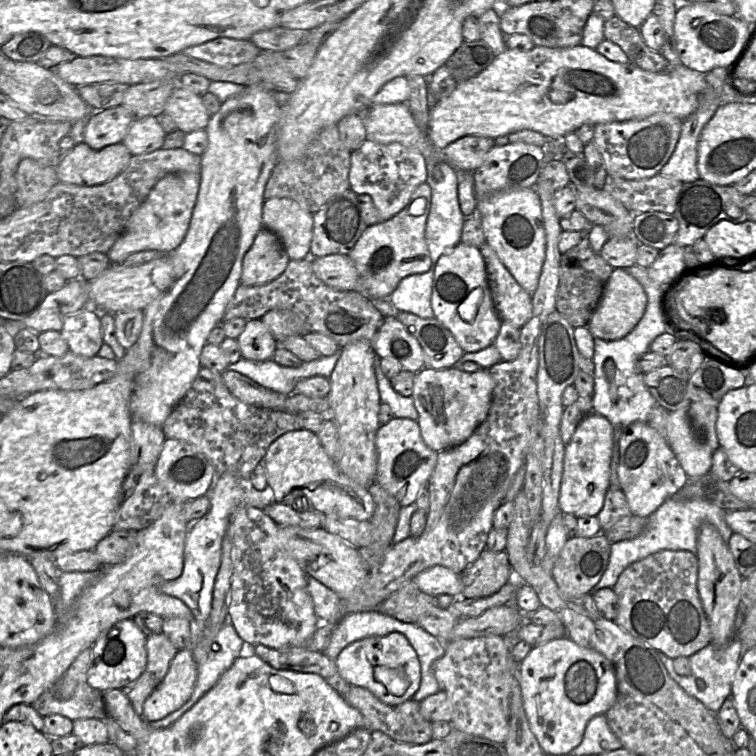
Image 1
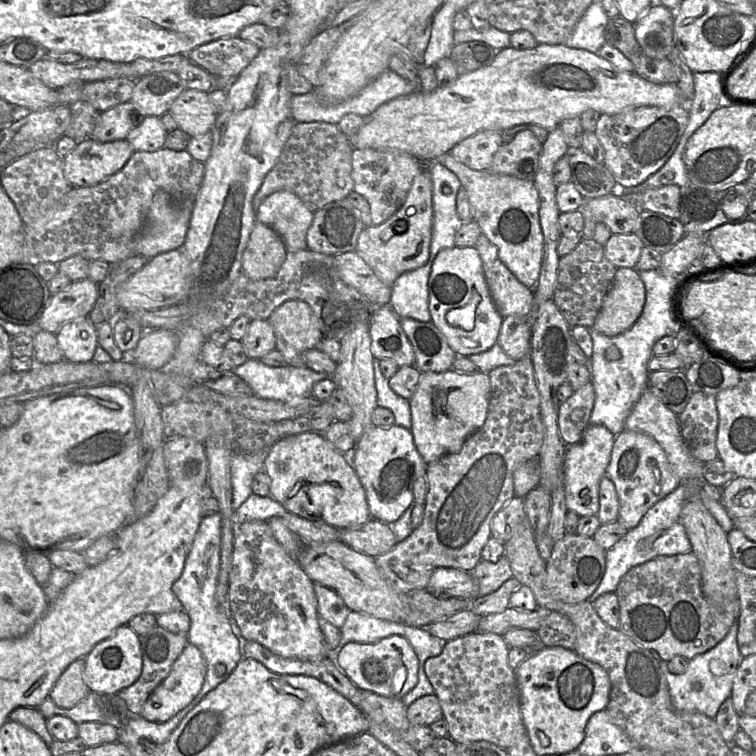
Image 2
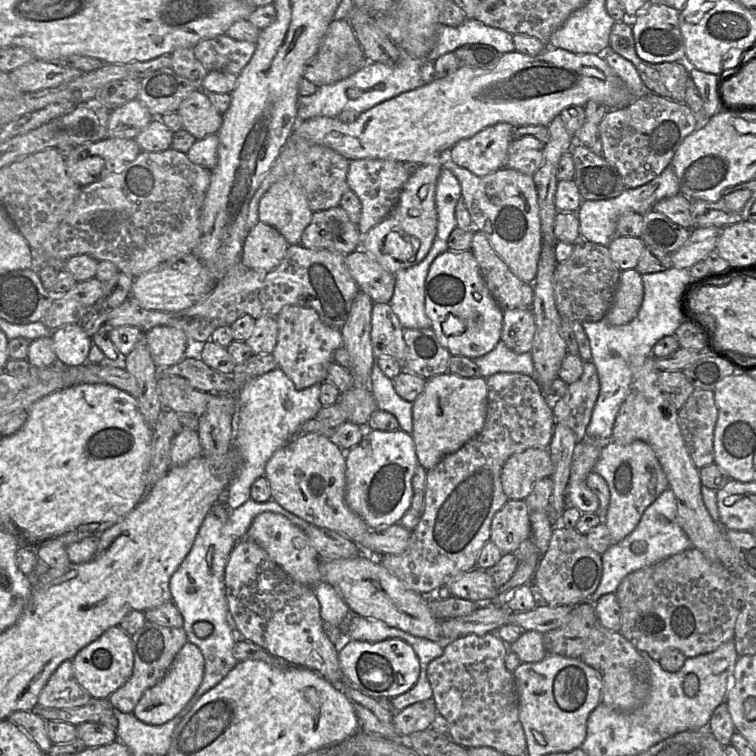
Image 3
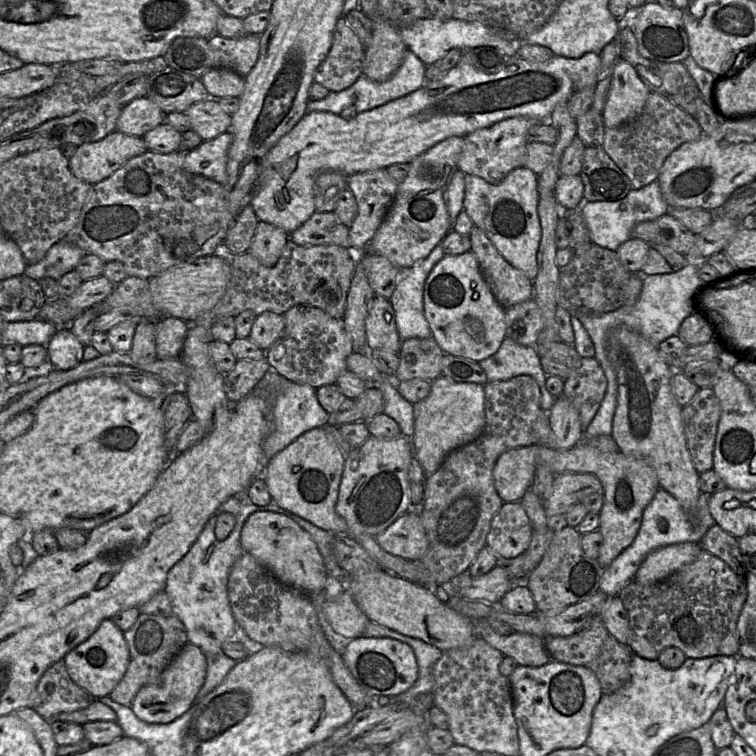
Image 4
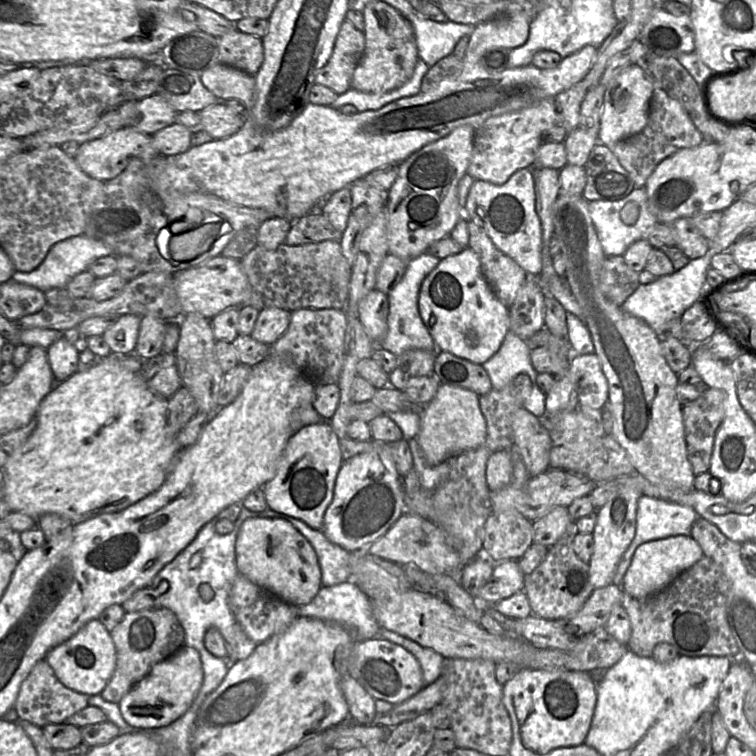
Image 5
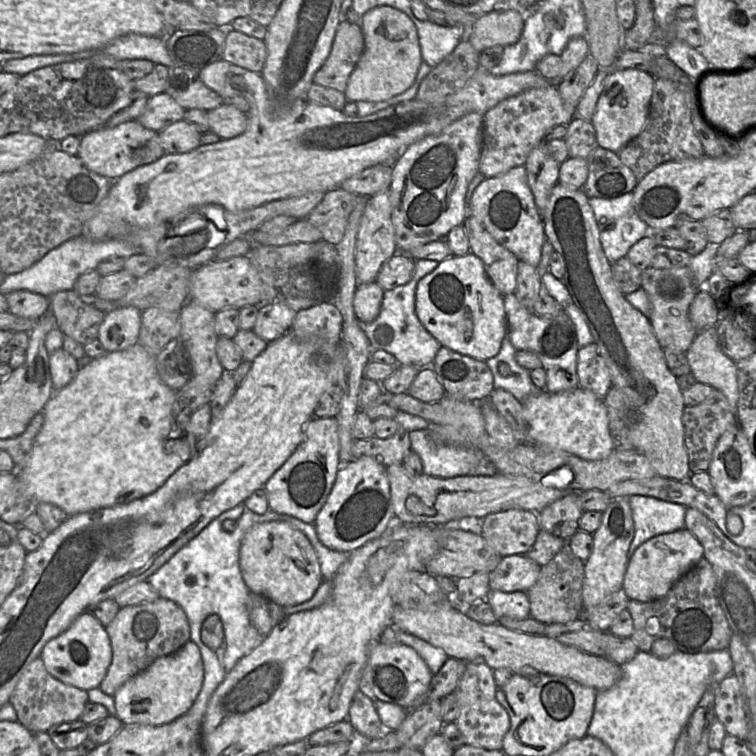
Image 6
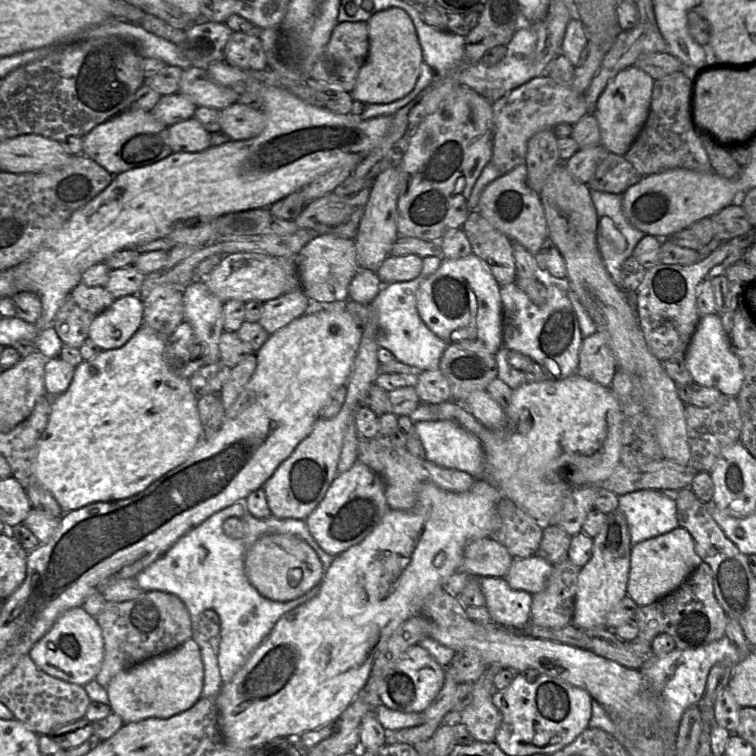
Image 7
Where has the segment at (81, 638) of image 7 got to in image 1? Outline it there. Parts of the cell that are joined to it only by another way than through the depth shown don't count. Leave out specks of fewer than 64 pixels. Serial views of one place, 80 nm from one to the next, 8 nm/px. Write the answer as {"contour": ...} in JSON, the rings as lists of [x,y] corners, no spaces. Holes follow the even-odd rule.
{"contour":[[[125,619],[115,624],[100,637],[92,647],[92,659],[87,671],[87,683],[101,692],[124,689],[136,681],[147,667],[147,635],[133,619]]]}

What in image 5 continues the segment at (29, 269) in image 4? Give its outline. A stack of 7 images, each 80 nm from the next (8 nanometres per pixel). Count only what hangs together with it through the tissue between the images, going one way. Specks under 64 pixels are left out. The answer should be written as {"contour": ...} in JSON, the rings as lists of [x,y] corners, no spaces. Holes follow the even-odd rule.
{"contour":[[[84,234],[70,237],[54,244],[43,262],[36,269],[30,272],[15,271],[11,280],[33,286],[43,292],[56,287],[64,288],[74,276],[86,271],[94,260],[103,256],[115,256],[115,253],[102,241],[90,238]]]}

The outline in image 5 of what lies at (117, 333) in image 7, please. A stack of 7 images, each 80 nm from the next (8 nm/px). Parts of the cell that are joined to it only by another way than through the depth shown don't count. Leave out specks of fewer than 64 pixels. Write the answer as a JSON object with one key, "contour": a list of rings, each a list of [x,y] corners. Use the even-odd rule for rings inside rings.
{"contour":[[[124,314],[102,334],[103,339],[114,353],[131,353],[135,349],[141,317]]]}

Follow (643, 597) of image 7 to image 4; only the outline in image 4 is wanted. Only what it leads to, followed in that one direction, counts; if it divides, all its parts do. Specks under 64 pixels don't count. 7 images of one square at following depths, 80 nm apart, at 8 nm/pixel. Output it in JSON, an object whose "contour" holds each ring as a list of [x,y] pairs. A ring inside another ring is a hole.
{"contour":[[[683,542],[655,549],[647,554],[633,580],[641,585],[662,581],[696,560],[702,551],[703,547],[698,542]]]}

